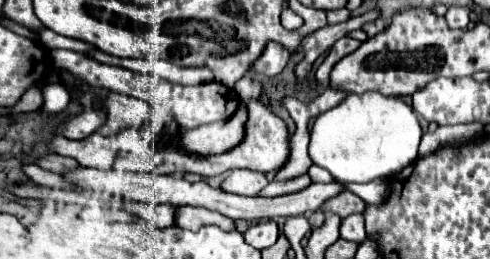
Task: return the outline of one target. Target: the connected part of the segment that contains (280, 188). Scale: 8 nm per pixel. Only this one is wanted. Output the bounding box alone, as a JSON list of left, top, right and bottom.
[260,175,312,197]

